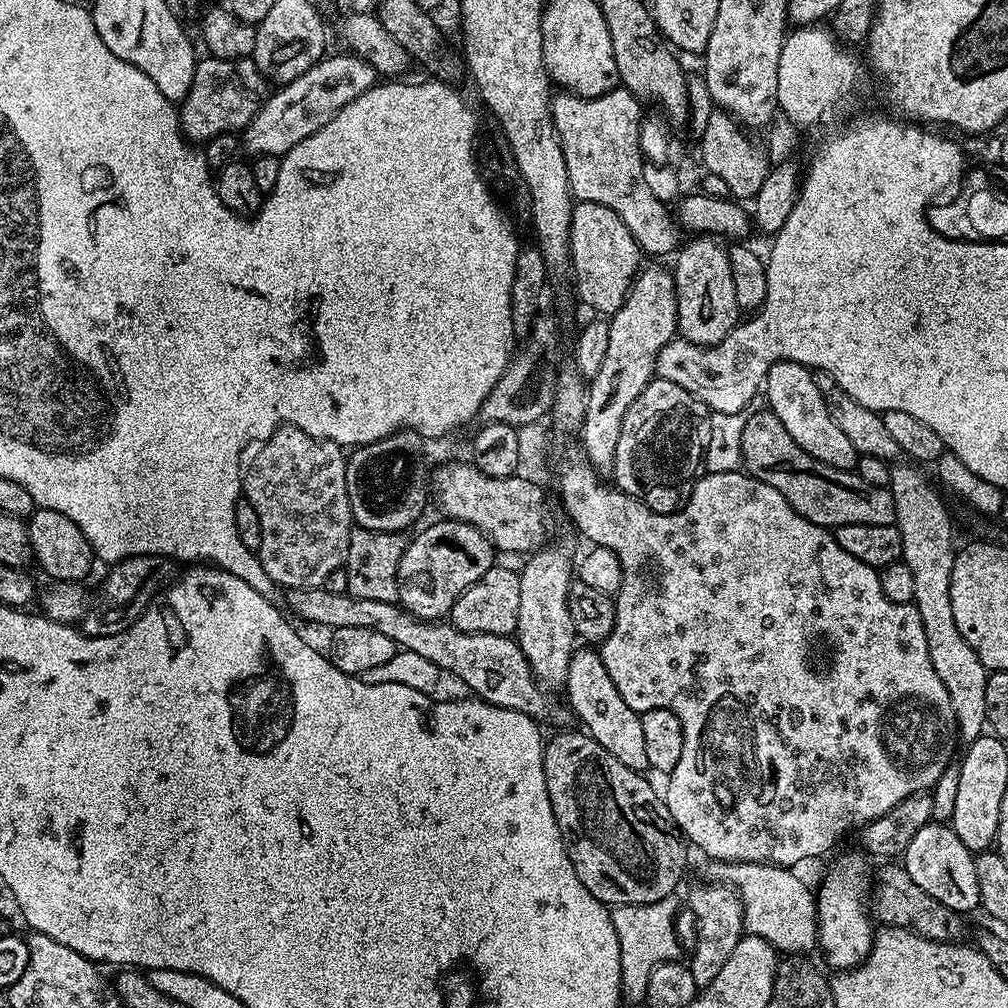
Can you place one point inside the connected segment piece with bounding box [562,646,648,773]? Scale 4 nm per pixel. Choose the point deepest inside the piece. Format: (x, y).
(592, 697)

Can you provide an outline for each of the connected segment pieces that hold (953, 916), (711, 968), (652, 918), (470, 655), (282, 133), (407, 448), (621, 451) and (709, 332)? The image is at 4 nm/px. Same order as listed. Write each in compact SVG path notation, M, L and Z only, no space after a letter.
M895 863L885 864L888 865L876 872L876 886L874 882L874 889L870 896L870 908L877 921L890 922L893 928L909 928L912 932L917 932L919 936L925 936L931 940L960 942L965 939L965 917L961 913L950 910L946 906L942 906L942 902L930 898L930 894L926 894L926 890L921 890L914 882L914 878L910 878L910 874L906 874L903 866L896 865L895 868L892 865Z
M703 882L688 892L688 908L696 919L696 941L692 944L690 967L697 989L702 989L718 976L718 970L726 966L726 958L734 954L741 936L745 935L744 904L740 893L724 882Z
M671 895L658 902L619 904L611 909L615 934L619 940L621 991L625 999L636 1002L647 993L649 974L662 961L679 959L680 946L674 922L678 912L678 896Z
M324 587L293 588L287 593L288 604L304 620L321 624L327 630L345 628L346 626L366 626L386 634L390 642L401 649L414 651L430 658L445 673L453 672L473 697L496 704L500 708L518 710L537 722L553 720L556 726L564 726L570 720L570 712L563 703L560 704L545 690L540 681L532 675L532 667L522 654L520 645L512 636L482 634L481 632L463 632L450 622L419 620L413 612L406 611L396 602L374 602L374 598L358 598L347 592L334 594Z
M351 54L326 56L292 82L285 83L276 94L261 103L256 117L241 133L241 147L250 156L283 156L298 142L326 127L341 109L363 96L378 80L378 73L364 60Z
M401 430L382 438L373 444L362 444L355 449L356 453L348 456L346 466L346 482L348 497L352 507L352 519L361 528L382 530L383 532L407 533L408 527L424 512L424 503L429 503L430 488L426 481L429 479L429 469L424 469L425 437L415 430Z
M653 379L651 384L644 387L642 394L638 394L630 410L626 410L616 451L615 487L636 497L655 512L675 512L683 508L698 479L704 463L704 452L714 434L711 418L710 409L694 394L682 390L682 386L669 380Z
M696 238L693 244L685 243L683 247L675 253L676 268L674 275L676 278L676 326L679 335L683 339L695 344L717 344L722 342L736 329L737 324L742 320L742 309L738 306L738 294L734 290L734 278L730 270L729 249L723 248L723 243L712 238Z

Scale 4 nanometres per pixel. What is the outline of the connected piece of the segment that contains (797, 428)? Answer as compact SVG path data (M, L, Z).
M780 360L768 367L768 374L764 378L763 387L768 388L767 407L786 426L786 434L806 450L814 458L826 462L835 468L852 470L856 467L858 453L856 447L838 430L834 418L830 418L830 410L822 398L822 390L818 390L813 369L793 360Z

